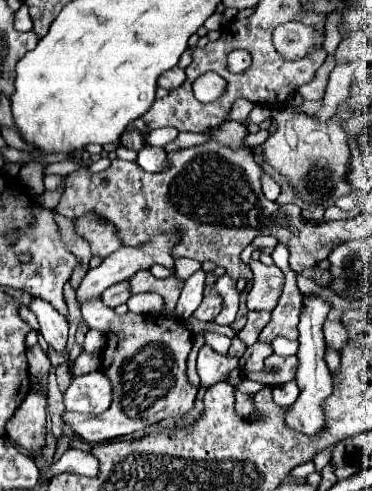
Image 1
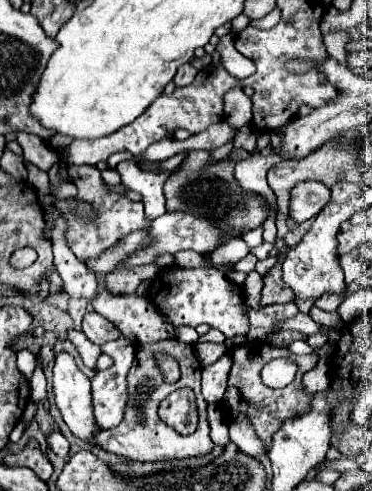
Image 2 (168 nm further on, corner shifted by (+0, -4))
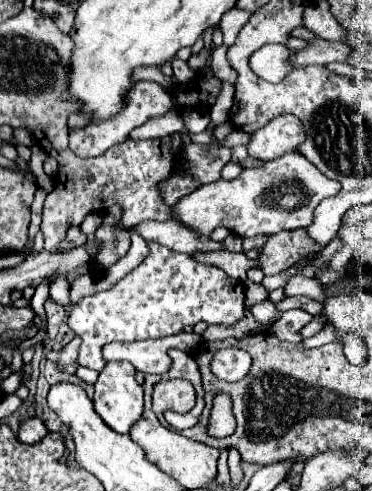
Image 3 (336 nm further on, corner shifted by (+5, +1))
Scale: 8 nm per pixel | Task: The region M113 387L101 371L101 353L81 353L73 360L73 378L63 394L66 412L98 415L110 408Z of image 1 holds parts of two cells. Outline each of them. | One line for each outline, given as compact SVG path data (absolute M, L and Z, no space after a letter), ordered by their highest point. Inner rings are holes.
M81 353L80 357L73 360L73 376L86 375L93 371L101 370L101 353Z
M103 371L73 376L63 394L66 412L98 415L110 408L113 387Z

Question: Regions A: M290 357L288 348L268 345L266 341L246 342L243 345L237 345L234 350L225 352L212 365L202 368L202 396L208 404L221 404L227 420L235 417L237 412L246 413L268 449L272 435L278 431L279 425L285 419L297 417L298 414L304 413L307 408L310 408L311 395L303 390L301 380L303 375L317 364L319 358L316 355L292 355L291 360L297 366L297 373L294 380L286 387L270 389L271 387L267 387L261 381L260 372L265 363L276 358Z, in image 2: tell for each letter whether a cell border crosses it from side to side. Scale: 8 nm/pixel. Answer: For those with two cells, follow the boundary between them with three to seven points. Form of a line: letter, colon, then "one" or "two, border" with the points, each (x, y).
A: two, border (229, 351), (231, 367), (227, 375), (226, 388), (220, 400), (221, 403)

